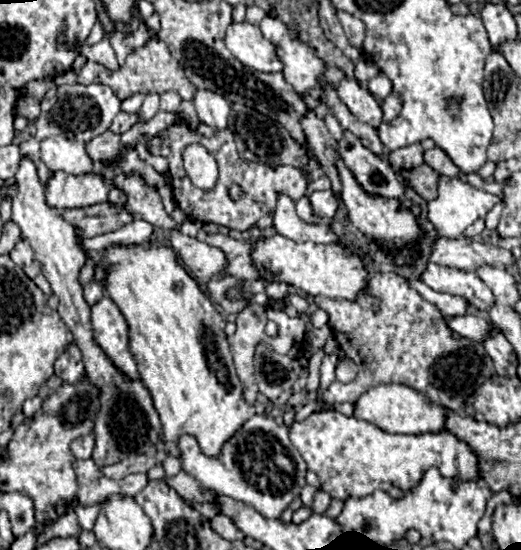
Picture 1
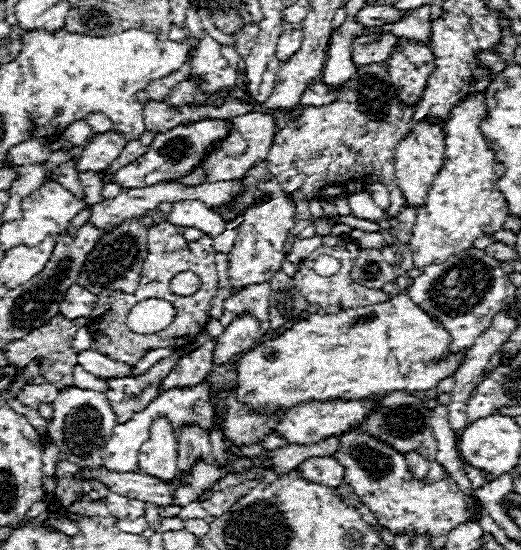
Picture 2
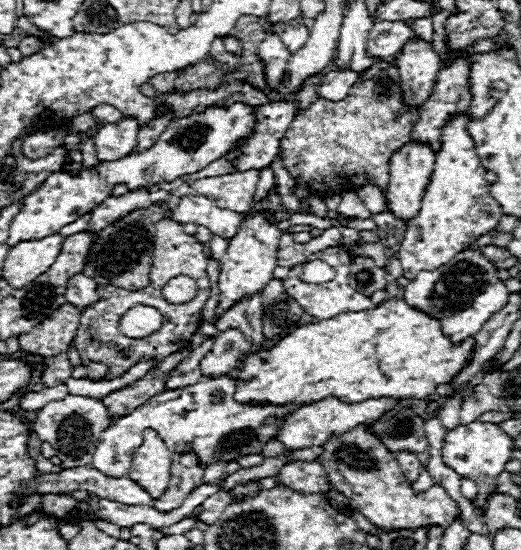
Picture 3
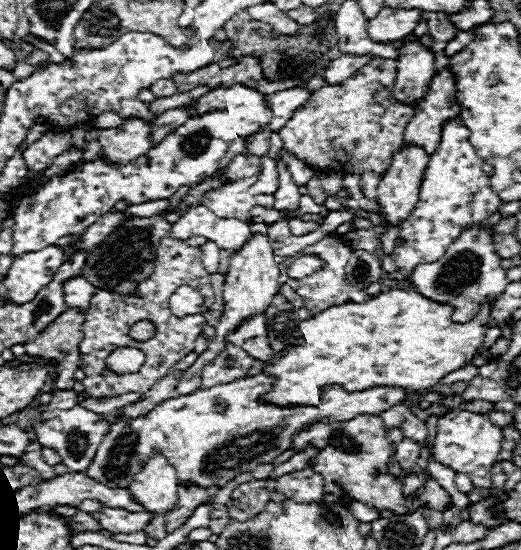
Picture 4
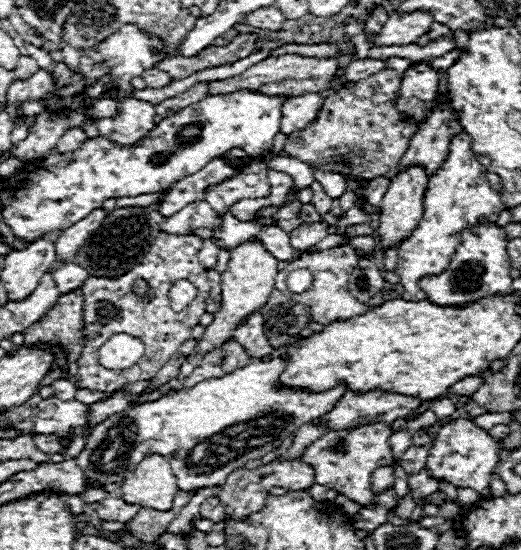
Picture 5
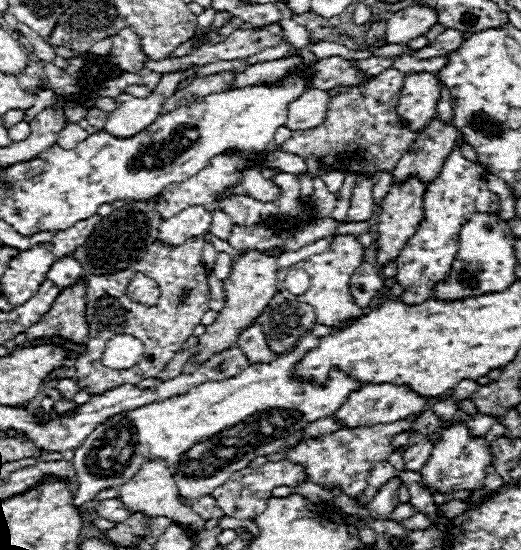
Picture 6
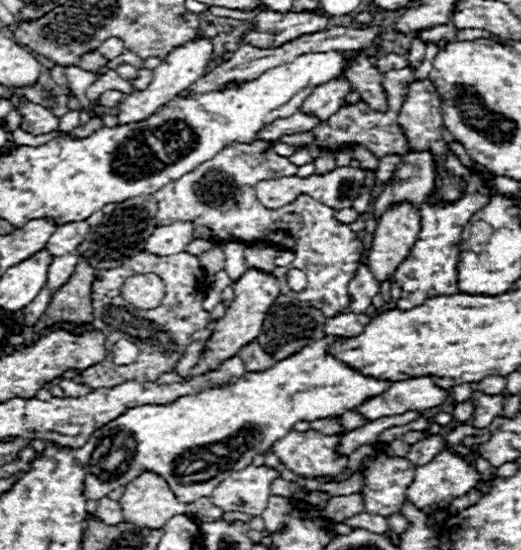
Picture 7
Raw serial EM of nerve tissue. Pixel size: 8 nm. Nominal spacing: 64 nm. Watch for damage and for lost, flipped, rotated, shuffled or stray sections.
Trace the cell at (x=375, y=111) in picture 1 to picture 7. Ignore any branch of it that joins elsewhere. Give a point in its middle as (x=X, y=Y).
(x=187, y=64)

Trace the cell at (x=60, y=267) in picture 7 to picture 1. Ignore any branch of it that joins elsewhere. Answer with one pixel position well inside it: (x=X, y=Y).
(x=212, y=110)

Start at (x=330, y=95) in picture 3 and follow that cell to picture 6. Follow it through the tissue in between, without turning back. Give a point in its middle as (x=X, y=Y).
(x=376, y=64)

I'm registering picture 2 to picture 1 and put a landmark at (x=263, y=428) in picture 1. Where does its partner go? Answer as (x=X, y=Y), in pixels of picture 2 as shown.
(x=420, y=287)

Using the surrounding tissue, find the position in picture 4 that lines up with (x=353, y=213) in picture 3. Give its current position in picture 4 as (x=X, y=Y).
(x=349, y=203)

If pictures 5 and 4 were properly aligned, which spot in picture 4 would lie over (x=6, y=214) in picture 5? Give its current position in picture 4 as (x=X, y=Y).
(x=10, y=224)

